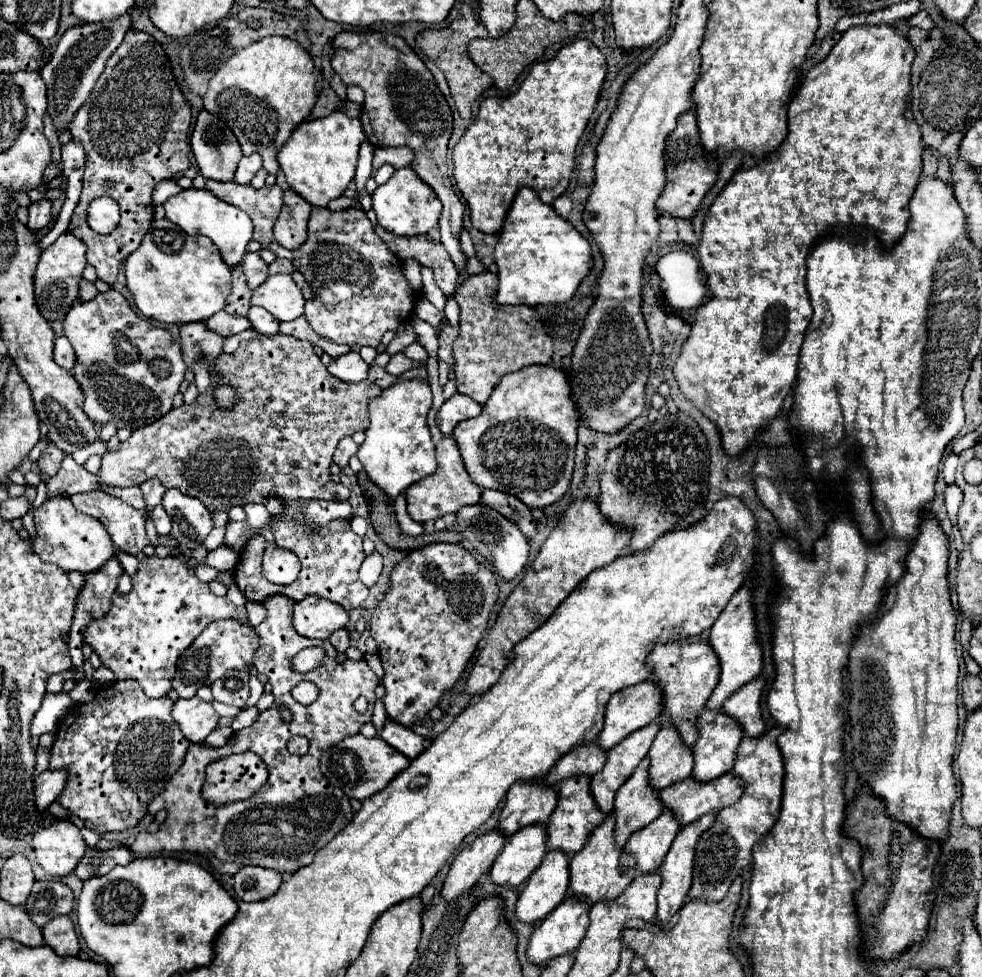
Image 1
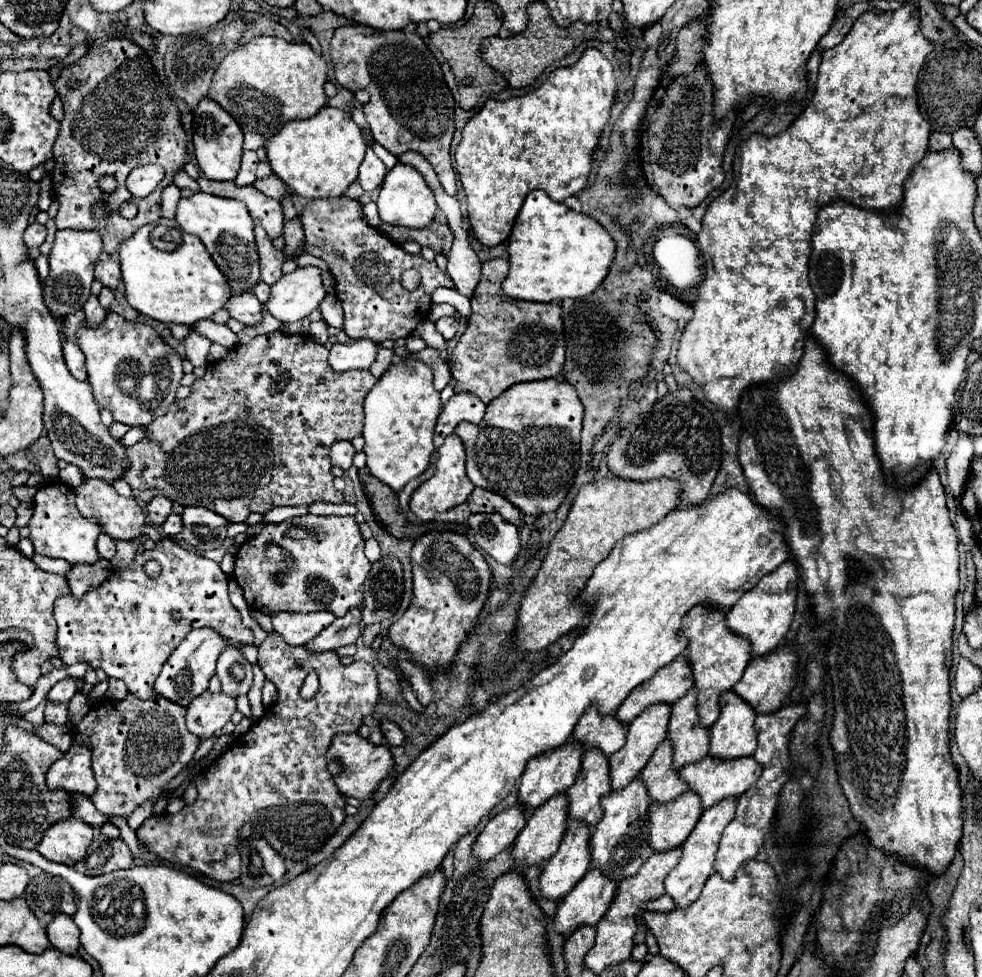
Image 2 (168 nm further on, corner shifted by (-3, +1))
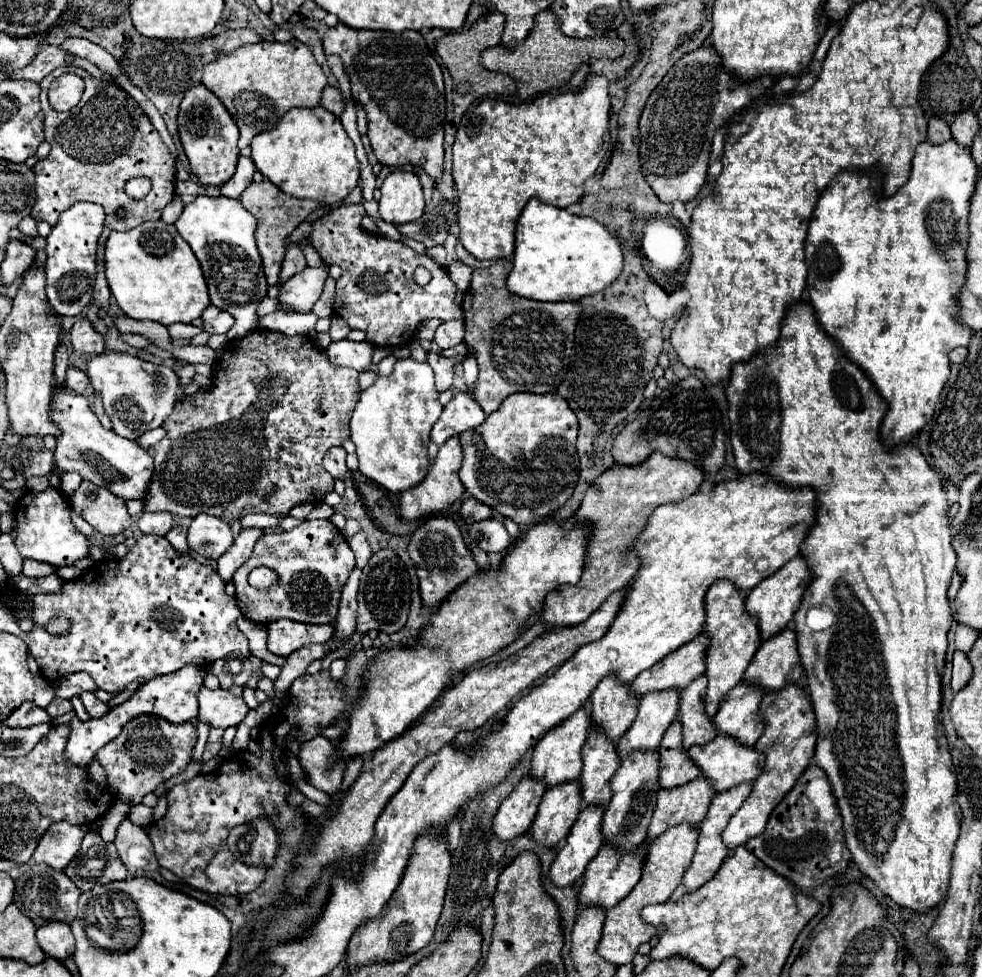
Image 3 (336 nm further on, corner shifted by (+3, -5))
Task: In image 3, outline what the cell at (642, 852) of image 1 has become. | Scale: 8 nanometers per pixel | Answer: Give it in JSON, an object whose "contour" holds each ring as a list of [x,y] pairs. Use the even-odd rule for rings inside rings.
{"contour":[[[699,775],[695,781],[673,789],[661,789],[657,793],[657,807],[649,825],[649,839],[659,837],[671,825],[679,825],[681,821],[689,821],[691,825],[699,825],[707,815],[709,803],[715,795],[711,781]]]}

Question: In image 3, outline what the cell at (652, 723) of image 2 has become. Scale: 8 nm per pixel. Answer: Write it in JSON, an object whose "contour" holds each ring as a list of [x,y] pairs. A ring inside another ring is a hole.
{"contour":[[[665,689],[665,693],[647,693],[639,703],[639,713],[633,725],[617,743],[619,755],[627,755],[633,749],[655,751],[663,733],[673,723],[679,711],[679,691]]]}

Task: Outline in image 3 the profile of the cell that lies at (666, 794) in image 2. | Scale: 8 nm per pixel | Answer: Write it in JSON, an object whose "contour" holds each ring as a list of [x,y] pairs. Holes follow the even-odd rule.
{"contour":[[[675,717],[675,721],[669,725],[669,729],[663,735],[661,741],[661,787],[671,789],[677,785],[685,785],[687,781],[693,781],[699,773],[699,767],[689,761],[691,757],[681,745],[681,719]]]}

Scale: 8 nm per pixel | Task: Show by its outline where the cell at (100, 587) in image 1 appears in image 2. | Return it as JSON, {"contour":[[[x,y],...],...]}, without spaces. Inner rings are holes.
{"contour":[[[99,559],[93,565],[73,565],[67,579],[69,579],[69,587],[71,587],[73,597],[83,599],[83,595],[89,589],[99,587],[109,575],[111,575],[111,563],[107,559]]]}

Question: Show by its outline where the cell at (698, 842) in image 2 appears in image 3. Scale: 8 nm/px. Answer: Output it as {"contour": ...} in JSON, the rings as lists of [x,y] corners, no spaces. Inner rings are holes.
{"contour":[[[745,783],[745,785],[737,785],[737,789],[729,789],[729,793],[717,793],[717,795],[713,797],[713,801],[711,801],[711,805],[709,805],[709,811],[707,811],[703,823],[701,823],[701,829],[699,829],[701,835],[699,835],[699,845],[697,845],[693,863],[691,863],[691,867],[687,869],[687,873],[685,873],[685,877],[683,877],[683,885],[689,887],[689,891],[695,891],[695,889],[699,889],[703,883],[707,883],[707,881],[719,871],[721,863],[729,857],[731,851],[725,847],[725,843],[723,843],[723,839],[721,839],[721,833],[723,833],[723,829],[727,827],[731,815],[733,815],[733,813],[741,807],[741,803],[749,797],[751,789],[753,789],[753,783]]]}

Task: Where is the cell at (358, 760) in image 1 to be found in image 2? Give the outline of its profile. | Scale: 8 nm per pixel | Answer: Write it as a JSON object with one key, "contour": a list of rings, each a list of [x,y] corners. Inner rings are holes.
{"contour":[[[357,733],[337,735],[331,741],[331,747],[327,751],[327,769],[333,775],[333,781],[343,795],[363,801],[363,799],[373,797],[379,783],[383,779],[387,779],[387,775],[393,771],[393,755],[391,755],[389,747],[373,745],[369,739],[365,739]]]}

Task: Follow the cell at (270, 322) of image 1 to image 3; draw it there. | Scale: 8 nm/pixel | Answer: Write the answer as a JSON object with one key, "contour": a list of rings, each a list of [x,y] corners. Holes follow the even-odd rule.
{"contour":[[[209,305],[201,319],[203,319],[201,327],[207,333],[227,333],[233,327],[233,317],[229,317],[229,313],[223,313],[215,305]]]}

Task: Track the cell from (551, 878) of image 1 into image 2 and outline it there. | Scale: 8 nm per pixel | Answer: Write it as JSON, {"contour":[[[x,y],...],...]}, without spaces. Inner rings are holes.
{"contour":[[[567,823],[559,851],[543,865],[539,877],[541,897],[561,901],[575,883],[589,871],[591,861],[587,859],[587,839],[589,827],[579,827],[579,823]]]}

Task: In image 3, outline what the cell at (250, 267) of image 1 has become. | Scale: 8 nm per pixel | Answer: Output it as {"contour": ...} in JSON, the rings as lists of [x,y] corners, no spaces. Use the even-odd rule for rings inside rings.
{"contour":[[[263,179],[261,183],[251,183],[243,193],[241,193],[241,203],[243,207],[253,213],[259,221],[257,227],[257,247],[259,253],[263,257],[263,271],[265,277],[269,281],[269,285],[277,285],[279,283],[279,271],[281,271],[281,263],[285,259],[285,251],[289,245],[293,245],[289,241],[289,235],[297,229],[297,225],[301,221],[305,221],[311,213],[319,211],[321,207],[325,207],[321,201],[309,201],[309,199],[295,199],[287,193],[283,193],[279,187],[275,187],[271,181]]]}

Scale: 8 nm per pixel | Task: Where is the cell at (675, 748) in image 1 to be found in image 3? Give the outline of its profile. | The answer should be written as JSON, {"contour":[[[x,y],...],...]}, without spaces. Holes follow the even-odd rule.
{"contour":[[[701,675],[697,677],[697,681],[691,681],[681,691],[679,715],[683,721],[683,747],[685,749],[707,743],[717,735],[717,729],[711,717],[705,713],[705,703],[703,703],[705,689],[707,689],[707,677]]]}

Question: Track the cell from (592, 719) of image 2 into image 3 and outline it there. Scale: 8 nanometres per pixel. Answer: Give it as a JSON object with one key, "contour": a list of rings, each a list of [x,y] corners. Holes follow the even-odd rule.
{"contour":[[[613,673],[607,675],[589,697],[593,723],[603,727],[611,741],[617,741],[637,715],[639,697],[629,693],[629,683],[621,683]]]}

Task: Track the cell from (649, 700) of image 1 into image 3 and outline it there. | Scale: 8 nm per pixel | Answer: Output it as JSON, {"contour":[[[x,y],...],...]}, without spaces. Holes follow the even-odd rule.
{"contour":[[[705,631],[693,641],[685,643],[683,649],[675,649],[667,657],[663,657],[657,665],[641,673],[631,683],[631,693],[643,697],[651,691],[663,689],[685,689],[693,679],[705,673],[705,653],[709,647],[709,637]]]}

